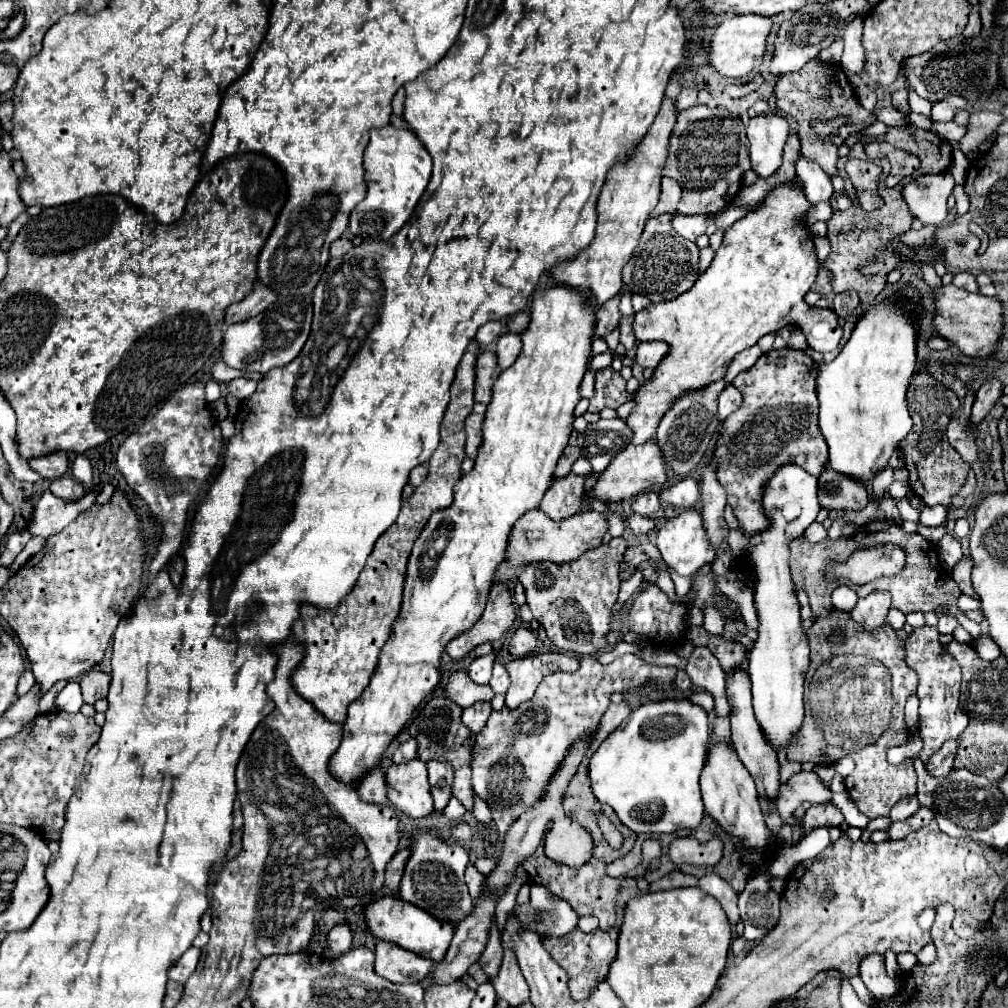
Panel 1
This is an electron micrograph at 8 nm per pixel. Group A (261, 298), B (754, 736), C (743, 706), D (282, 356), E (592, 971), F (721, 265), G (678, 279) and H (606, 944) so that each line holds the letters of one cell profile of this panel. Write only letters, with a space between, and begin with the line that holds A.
A
B C
D
E H
F
G

